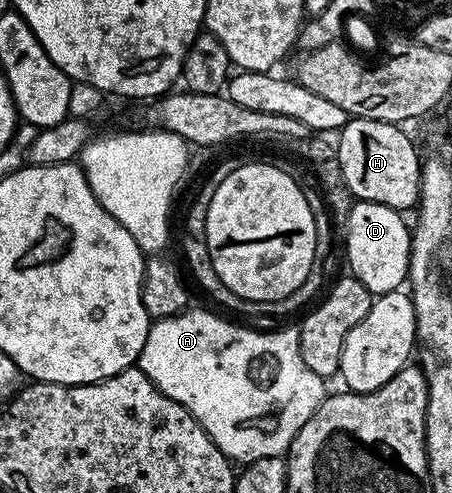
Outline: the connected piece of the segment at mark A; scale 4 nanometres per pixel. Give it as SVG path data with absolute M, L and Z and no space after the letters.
M194 307L156 321L148 328L137 368L145 371L145 375L149 375L151 382L169 395L169 399L181 403L181 407L201 423L216 447L235 463L283 457L291 448L297 431L305 427L325 396L324 378L309 371L305 359L301 359L298 328L258 333L255 329L234 325L207 309Z

